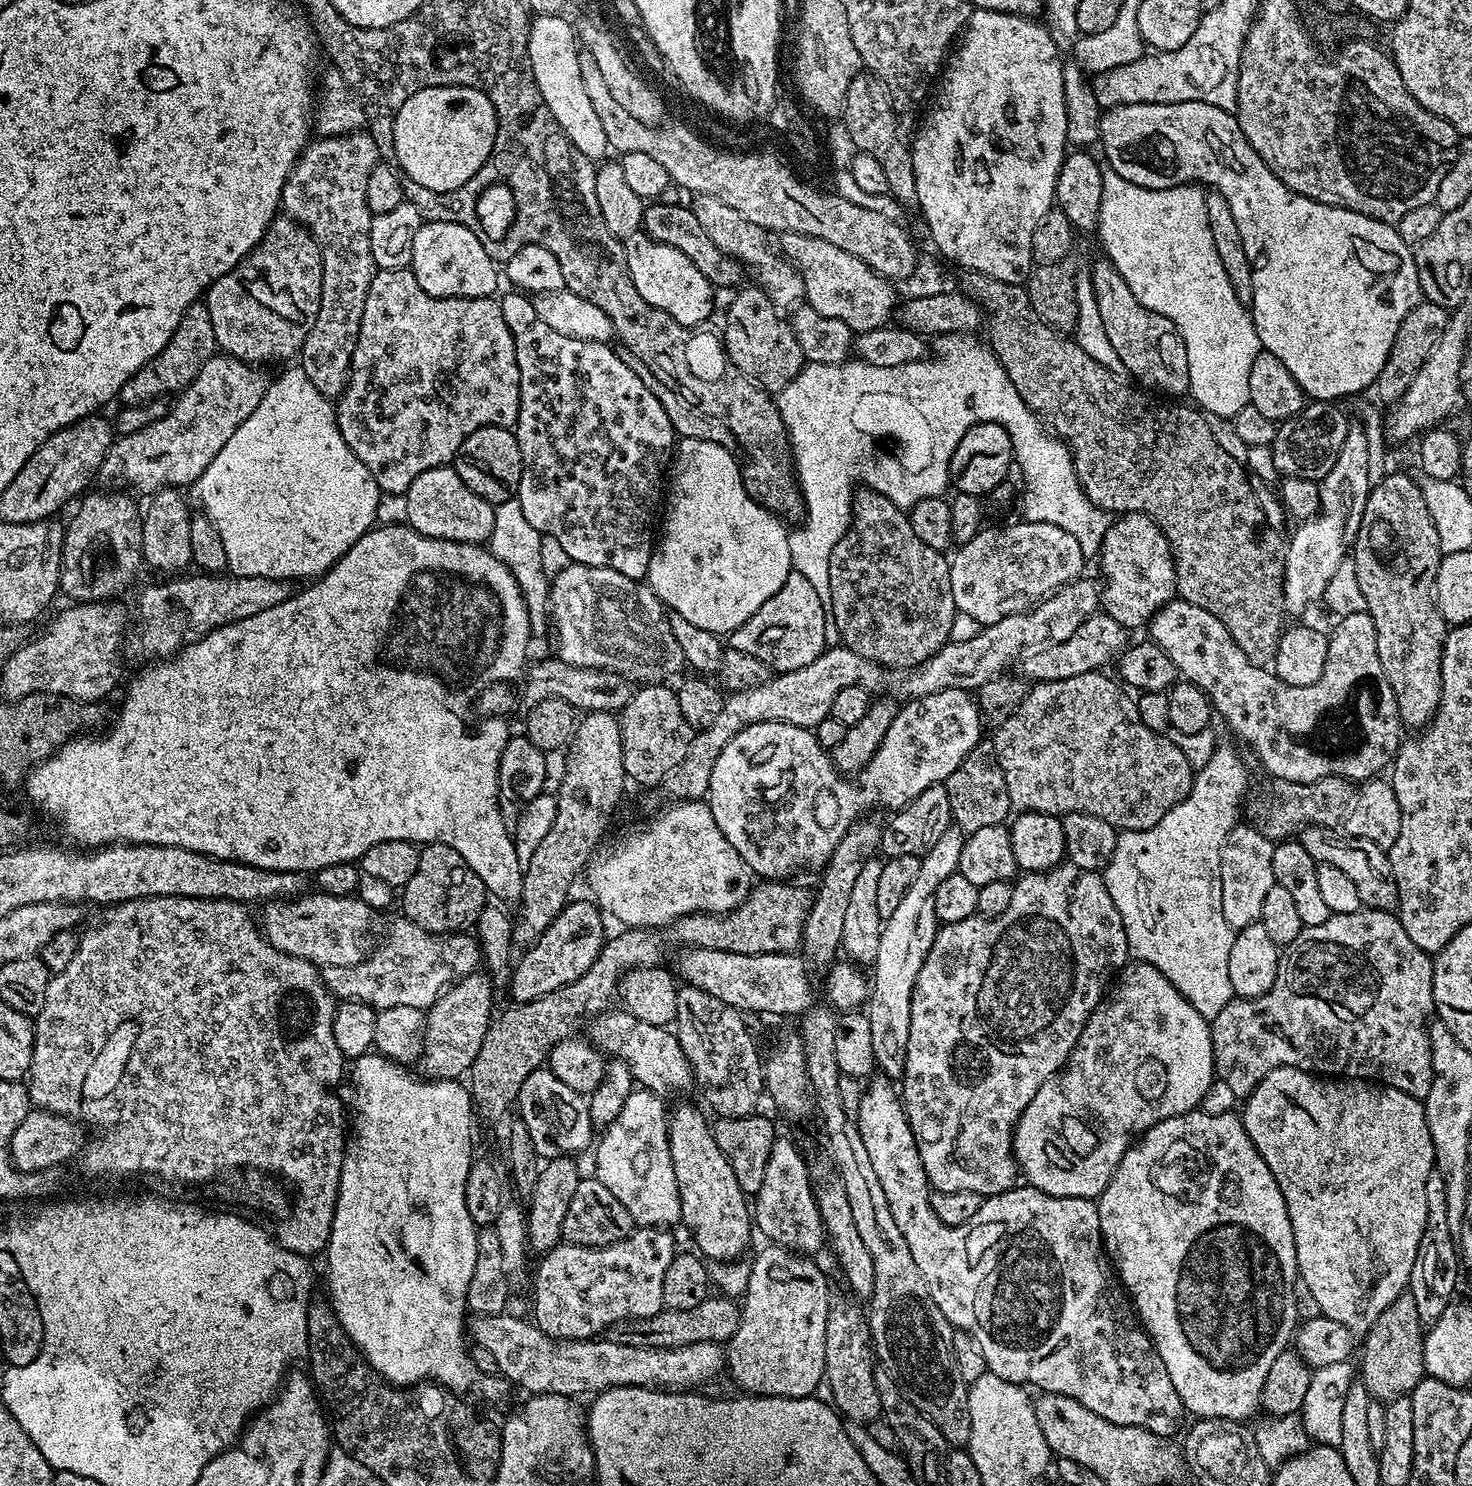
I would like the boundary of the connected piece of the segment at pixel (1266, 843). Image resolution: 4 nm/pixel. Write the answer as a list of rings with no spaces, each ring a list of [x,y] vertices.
[[[1244,822],[1226,834],[1220,851],[1220,885],[1222,886],[1222,914],[1234,930],[1257,923],[1262,910],[1262,898],[1266,898],[1274,878],[1274,844],[1265,838],[1255,826],[1247,828]]]

